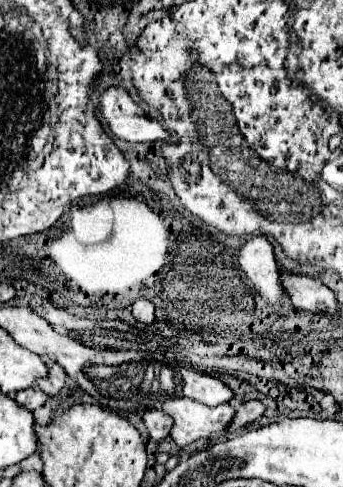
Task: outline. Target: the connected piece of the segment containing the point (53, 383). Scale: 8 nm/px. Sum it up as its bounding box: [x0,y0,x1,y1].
[36,360,66,396]

